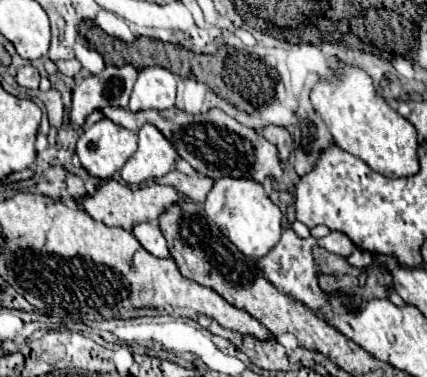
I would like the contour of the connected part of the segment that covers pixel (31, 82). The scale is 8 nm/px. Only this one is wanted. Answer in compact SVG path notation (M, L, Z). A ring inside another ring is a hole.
M24 65L24 67L18 69L16 81L18 81L18 85L22 85L22 87L26 87L26 89L38 89L40 73L38 73L38 69L32 67L32 65Z

